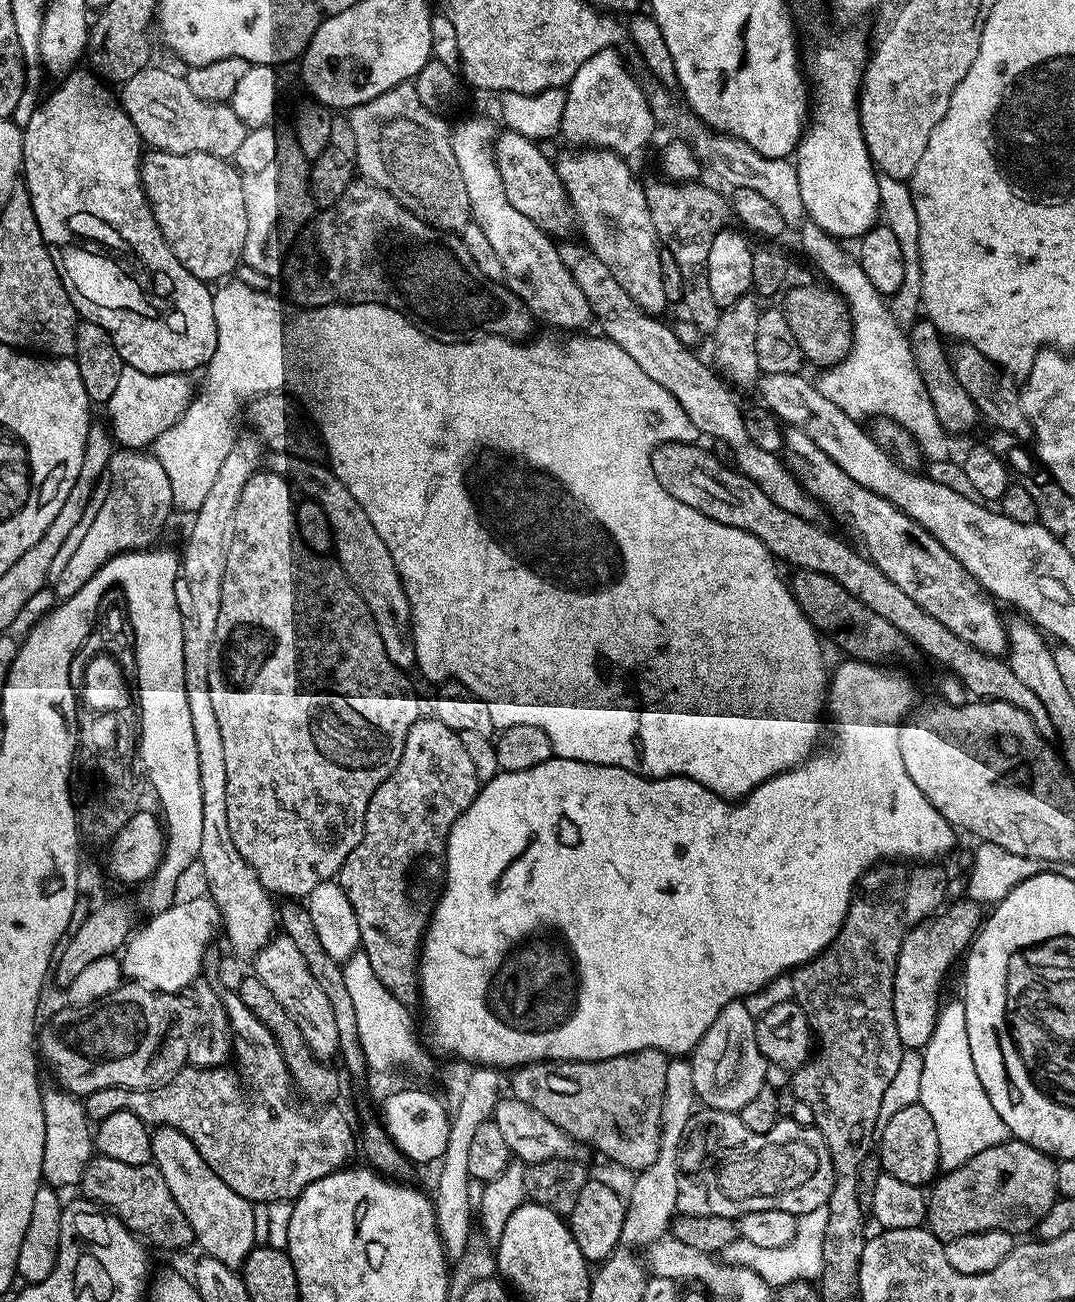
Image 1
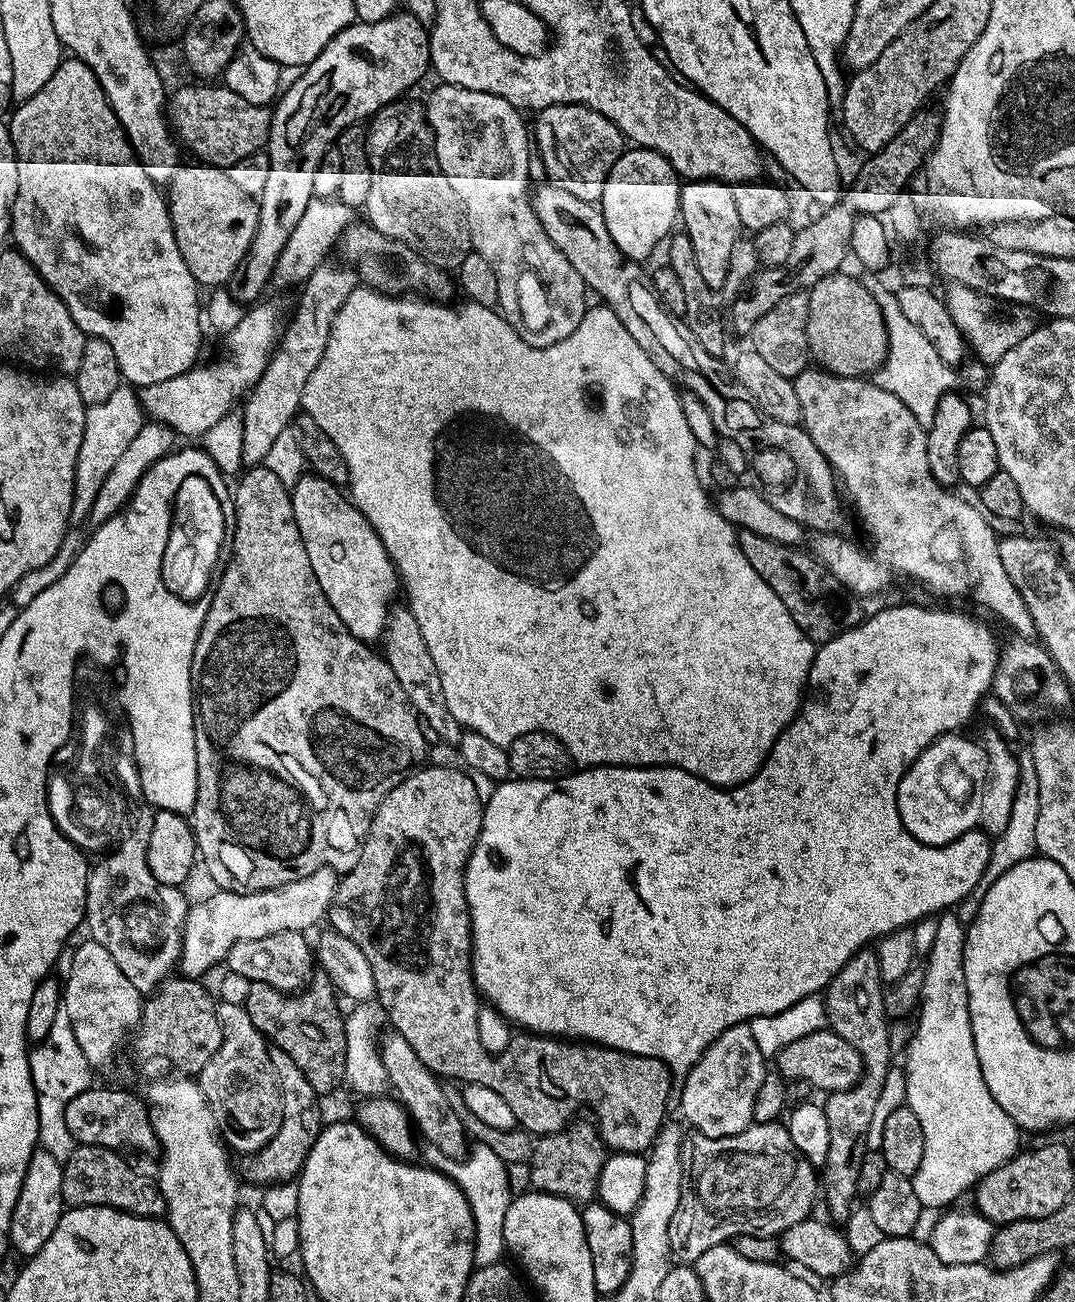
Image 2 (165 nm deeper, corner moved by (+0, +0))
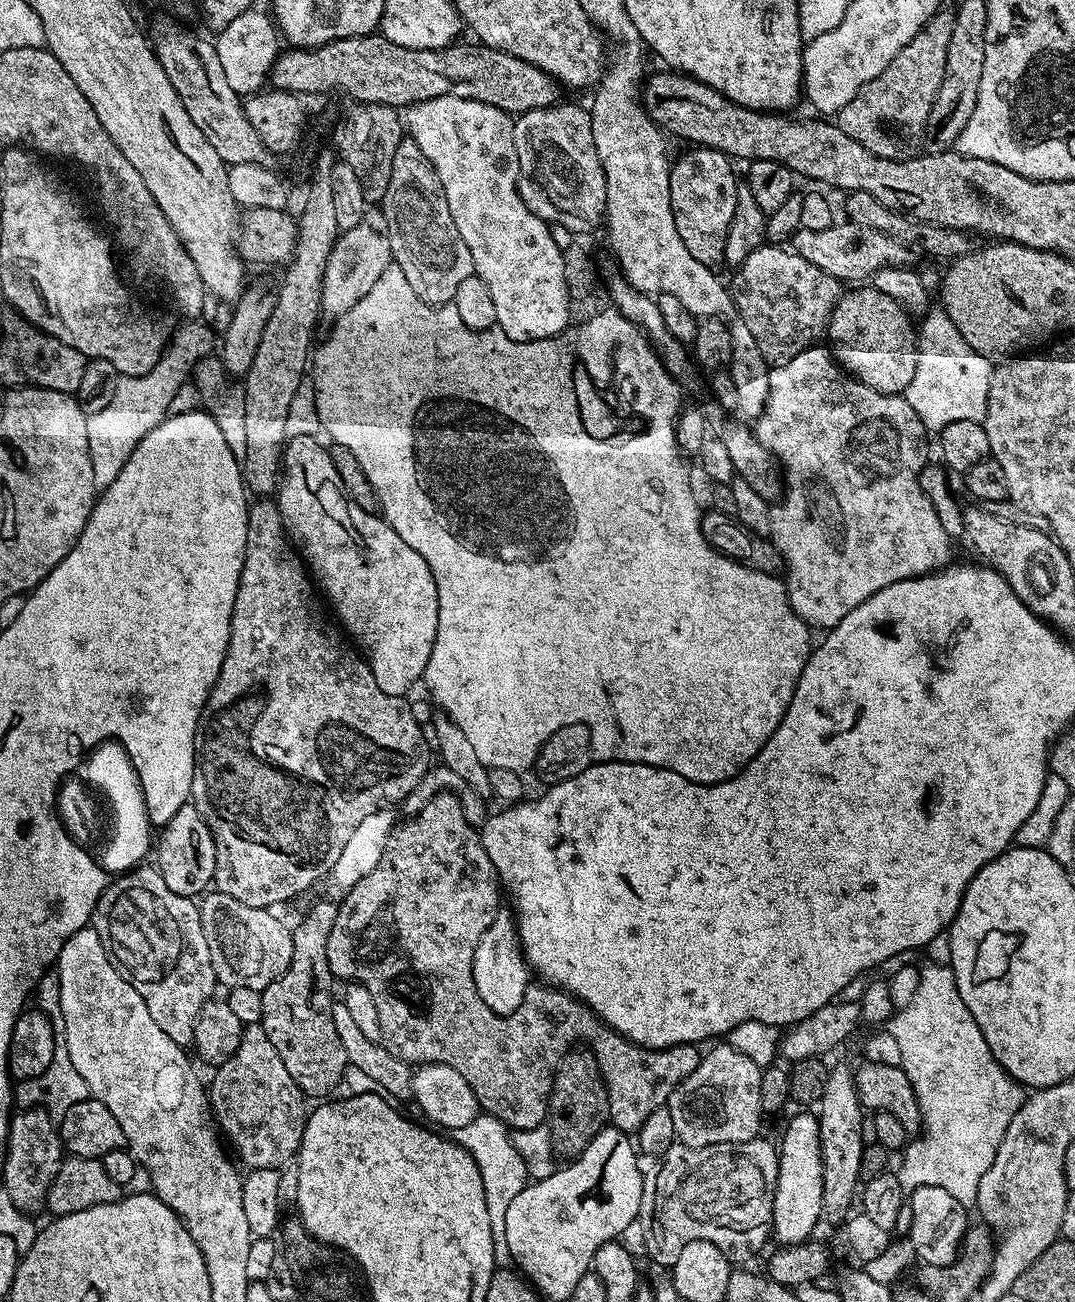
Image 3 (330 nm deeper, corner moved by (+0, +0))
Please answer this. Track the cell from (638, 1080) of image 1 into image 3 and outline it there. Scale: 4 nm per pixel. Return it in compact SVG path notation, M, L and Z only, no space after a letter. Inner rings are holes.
M440 792L433 800L428 800L420 808L420 813L413 820L397 823L392 829L392 836L386 842L386 850L382 854L382 859L378 861L378 866L358 886L354 886L350 891L343 893L339 901L340 909L338 918L334 922L334 930L330 930L328 939L328 961L333 977L337 981L355 982L366 986L370 990L370 998L374 998L374 1006L378 1006L378 1022L380 1023L380 1040L385 1048L390 1050L398 1058L402 1058L406 1063L413 1066L424 1065L428 1063L449 1064L474 1090L478 1098L481 1109L487 1115L497 1116L503 1124L507 1124L509 1129L536 1128L545 1123L546 1117L550 1112L550 1101L552 1098L552 1083L556 1077L556 1067L560 1064L561 1058L568 1053L573 1046L587 1046L591 1048L592 1053L598 1058L600 1073L604 1076L604 1084L608 1087L608 1097L610 1098L610 1117L611 1127L617 1128L619 1132L629 1134L639 1133L642 1122L654 1114L654 1110L665 1107L668 1099L674 1094L674 1090L694 1070L698 1070L700 1065L701 1049L694 1044L679 1044L673 1048L643 1048L641 1044L635 1044L634 1041L622 1035L618 1030L614 1030L604 1019L598 1015L589 1004L583 1004L579 998L572 995L571 992L565 992L555 986L549 986L544 982L532 982L528 985L526 1006L520 1007L509 1016L499 1016L482 1002L482 997L478 994L478 987L474 982L474 954L478 944L482 939L482 934L489 929L502 907L500 901L500 892L502 896L502 885L500 875L496 868L490 862L490 854L482 846L480 833L470 822L466 822L466 814L462 814L459 795L448 792Z

